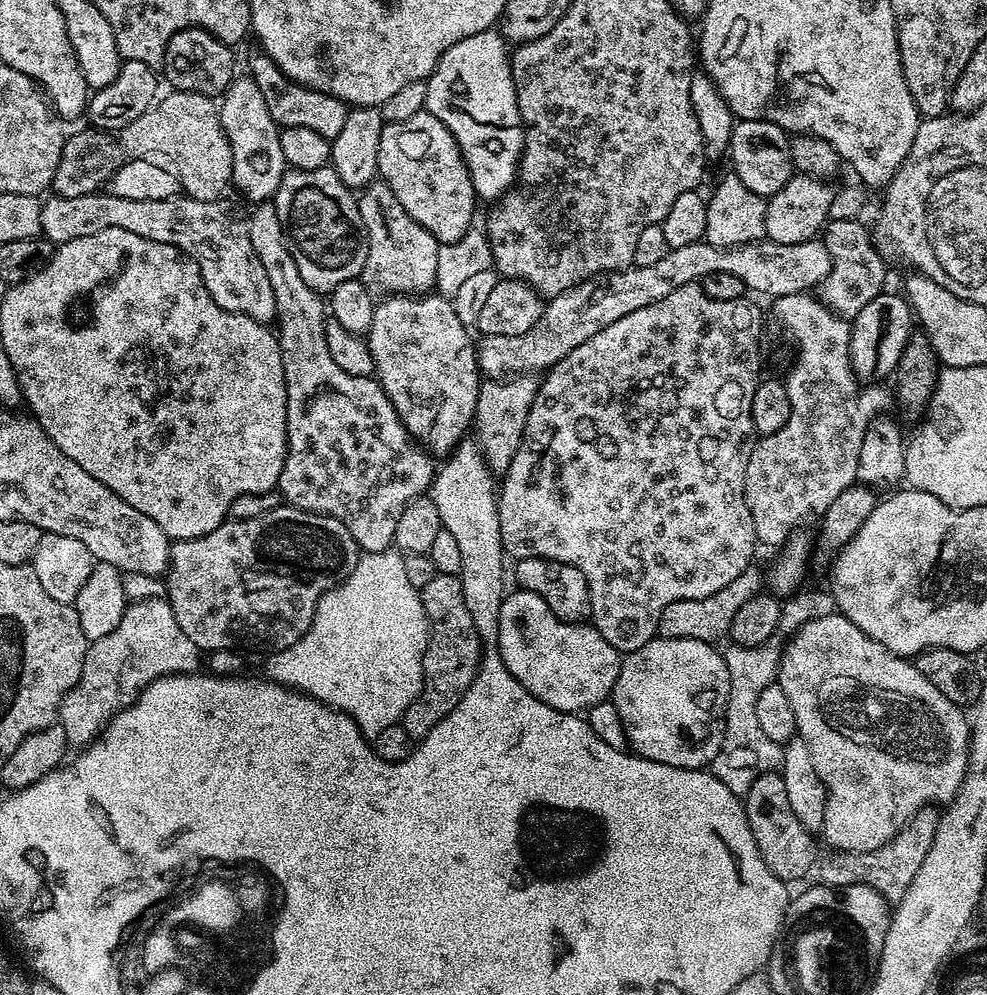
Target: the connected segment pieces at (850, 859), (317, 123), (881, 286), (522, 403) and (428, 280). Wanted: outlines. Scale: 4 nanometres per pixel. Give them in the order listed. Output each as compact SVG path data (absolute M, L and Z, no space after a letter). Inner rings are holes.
M929 806L922 811L917 812L899 832L896 833L895 842L889 842L876 849L874 852L838 852L833 851L832 856L828 856L819 861L818 872L820 868L820 878L818 878L821 885L828 885L829 888L846 888L851 884L864 884L867 887L872 887L888 902L898 902L906 894L906 890L910 886L910 882L914 880L914 874L918 872L918 866L922 866L922 862L926 858L926 854L930 850L930 846L934 842L934 834L936 827L940 821L940 812L935 807Z
M257 54L249 62L248 68L250 77L266 100L266 110L270 112L270 116L280 128L306 126L309 130L322 134L322 138L331 141L338 138L338 134L342 134L342 126L350 111L349 105L344 101L334 98L330 94L314 92L311 88L303 88L302 85L295 84L282 74L282 70L278 70L278 66L269 56Z
M859 219L829 220L822 229L822 239L830 254L830 272L818 286L818 298L837 316L851 318L874 297L885 291L885 257L880 255L874 243L873 233Z
M517 374L511 378L488 378L480 385L474 439L479 444L480 453L484 455L484 461L493 477L503 477L504 473L510 470L510 462L514 462L514 454L518 454L518 446L524 440L526 418L530 414L537 387L537 377L532 374Z
M369 184L359 193L358 203L368 235L366 266L362 273L364 285L380 298L431 293L436 287L440 241L406 214L402 202L398 202L388 184Z

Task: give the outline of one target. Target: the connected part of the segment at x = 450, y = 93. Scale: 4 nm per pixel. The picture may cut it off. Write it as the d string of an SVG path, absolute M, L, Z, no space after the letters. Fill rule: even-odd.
M489 30L454 42L426 83L425 109L442 121L458 142L477 197L487 202L499 200L517 183L520 156L524 153L524 126L520 122L510 48L503 35Z

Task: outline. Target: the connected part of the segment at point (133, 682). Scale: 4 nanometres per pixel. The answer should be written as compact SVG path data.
M133 599L118 626L114 626L106 638L89 643L82 674L60 704L58 722L62 730L66 730L69 745L80 750L91 744L117 712L128 708L140 697L146 685L163 676L197 671L201 667L200 656L201 649L186 638L167 599Z

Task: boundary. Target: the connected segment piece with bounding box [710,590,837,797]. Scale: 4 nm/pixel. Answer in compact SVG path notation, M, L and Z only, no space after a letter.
M831 590L804 591L797 591L795 595L781 603L780 621L774 634L766 638L766 642L758 646L732 644L729 652L723 653L726 666L730 670L730 694L724 711L724 741L711 762L710 771L735 796L743 797L759 776L777 771L781 762L784 761L784 748L778 742L770 742L770 738L766 738L765 732L758 723L757 713L758 694L762 694L762 690L766 690L766 686L770 686L776 680L776 672L780 669L782 646L788 643L802 625L816 616L826 618L837 615L834 594Z

